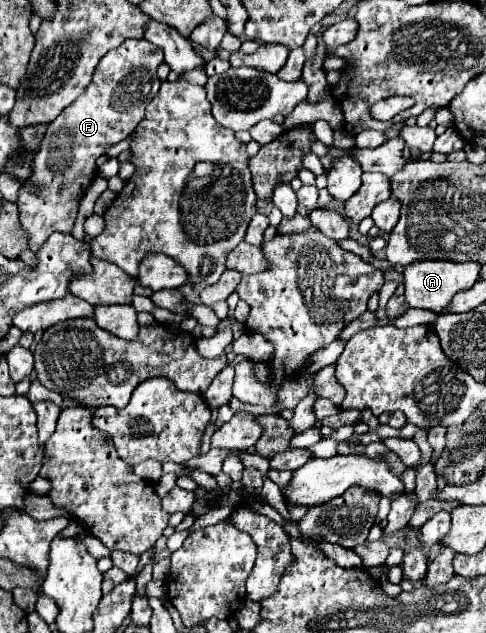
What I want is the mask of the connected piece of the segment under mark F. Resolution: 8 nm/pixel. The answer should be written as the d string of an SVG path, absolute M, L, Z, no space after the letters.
M147 39L123 41L99 61L87 91L49 123L41 149L35 155L31 175L21 185L17 201L21 229L27 233L33 253L51 233L73 231L79 201L97 175L97 157L135 131L145 115L147 103L159 91L161 79L157 77L157 67L161 61L163 51L155 49Z

